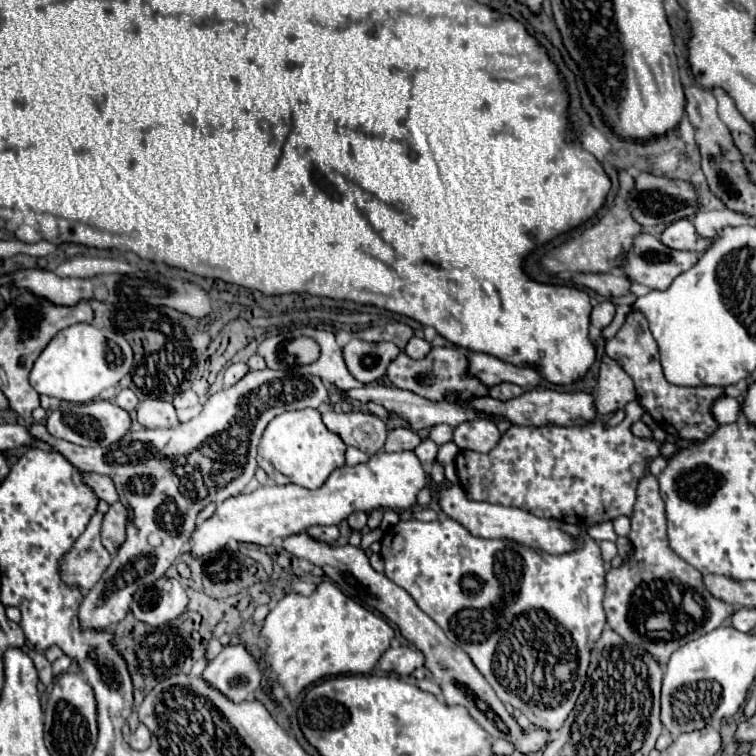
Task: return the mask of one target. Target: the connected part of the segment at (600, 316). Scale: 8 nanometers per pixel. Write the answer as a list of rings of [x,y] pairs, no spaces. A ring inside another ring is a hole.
[[[604,301],[604,303],[600,303],[600,305],[596,305],[596,307],[592,309],[590,323],[592,323],[594,327],[598,327],[598,329],[604,329],[604,327],[608,327],[608,325],[612,323],[614,313],[616,313],[616,307],[614,307],[610,301]]]

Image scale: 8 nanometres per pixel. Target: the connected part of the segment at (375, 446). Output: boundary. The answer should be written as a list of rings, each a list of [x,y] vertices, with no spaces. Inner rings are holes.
[[[352,411],[352,413],[324,413],[324,425],[338,433],[346,445],[352,445],[368,455],[382,451],[386,441],[386,425],[380,417],[372,413]]]

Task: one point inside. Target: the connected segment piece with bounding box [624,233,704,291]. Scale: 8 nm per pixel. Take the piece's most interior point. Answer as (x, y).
(650, 262)

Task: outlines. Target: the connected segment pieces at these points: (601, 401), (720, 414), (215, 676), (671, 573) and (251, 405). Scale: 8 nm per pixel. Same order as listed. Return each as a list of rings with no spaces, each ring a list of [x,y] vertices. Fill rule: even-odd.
[[[608,355],[602,357],[598,391],[596,391],[596,409],[600,415],[610,415],[618,409],[624,409],[626,403],[636,399],[634,383],[626,371]]]
[[[732,397],[716,399],[712,403],[712,415],[720,425],[734,423],[740,417],[740,399],[732,399]]]
[[[228,645],[222,653],[208,663],[202,679],[214,689],[224,693],[230,701],[244,701],[262,683],[262,671],[254,657],[246,653],[244,645]]]
[[[646,473],[638,485],[638,499],[628,539],[634,545],[634,553],[624,561],[622,567],[606,573],[606,619],[608,625],[624,637],[624,641],[650,651],[658,663],[666,665],[668,657],[678,647],[702,637],[718,625],[728,623],[734,607],[712,597],[702,583],[702,573],[668,547],[664,501],[658,491],[658,479],[650,473]],[[694,593],[696,601],[692,599]],[[648,615],[660,615],[664,621],[660,623],[660,629],[648,621]]]
[[[262,369],[262,371],[248,371],[236,385],[232,385],[226,391],[214,393],[202,407],[200,415],[194,419],[174,427],[174,429],[140,429],[140,431],[130,431],[124,435],[120,441],[112,443],[110,447],[80,447],[72,445],[68,441],[60,441],[52,437],[42,423],[30,425],[30,435],[34,439],[40,439],[48,445],[52,445],[54,451],[64,455],[78,471],[94,471],[94,473],[106,473],[114,479],[120,501],[128,507],[130,511],[130,525],[128,525],[128,537],[126,543],[120,547],[108,569],[104,571],[102,579],[84,593],[84,601],[80,603],[78,609],[78,621],[80,629],[104,629],[108,631],[112,625],[120,623],[132,603],[132,595],[138,589],[138,583],[148,583],[160,579],[168,567],[178,559],[182,553],[186,541],[190,539],[190,533],[196,525],[198,511],[206,507],[208,503],[222,503],[224,499],[238,495],[246,489],[246,485],[254,479],[256,473],[256,447],[260,443],[260,437],[266,429],[266,425],[284,411],[292,409],[304,409],[304,407],[318,407],[322,401],[330,403],[330,395],[322,379],[318,377],[300,377],[300,375],[290,375],[286,371],[272,371],[272,369]],[[272,387],[280,387],[280,397],[272,395]]]

